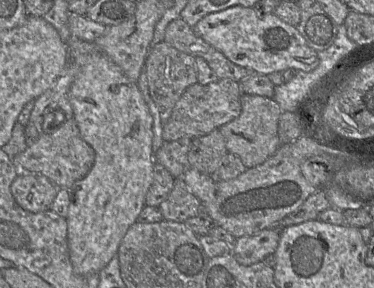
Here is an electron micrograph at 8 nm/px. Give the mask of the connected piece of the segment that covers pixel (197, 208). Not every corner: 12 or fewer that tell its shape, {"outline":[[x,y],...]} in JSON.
{"outline":[[184,178],[159,205],[164,220],[185,222],[203,211]]}

